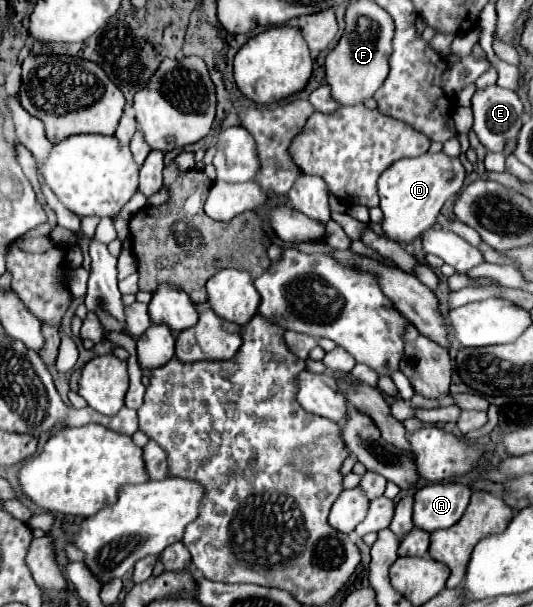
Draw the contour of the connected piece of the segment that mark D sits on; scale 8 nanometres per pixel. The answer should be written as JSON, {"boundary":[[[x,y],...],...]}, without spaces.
{"boundary":[[[427,152],[425,156],[405,158],[397,164],[391,164],[379,178],[379,196],[383,210],[381,228],[385,236],[399,244],[411,244],[413,240],[421,238],[425,230],[435,226],[447,198],[455,196],[461,190],[463,178],[465,168],[461,166],[459,158],[449,158],[443,152]]]}

